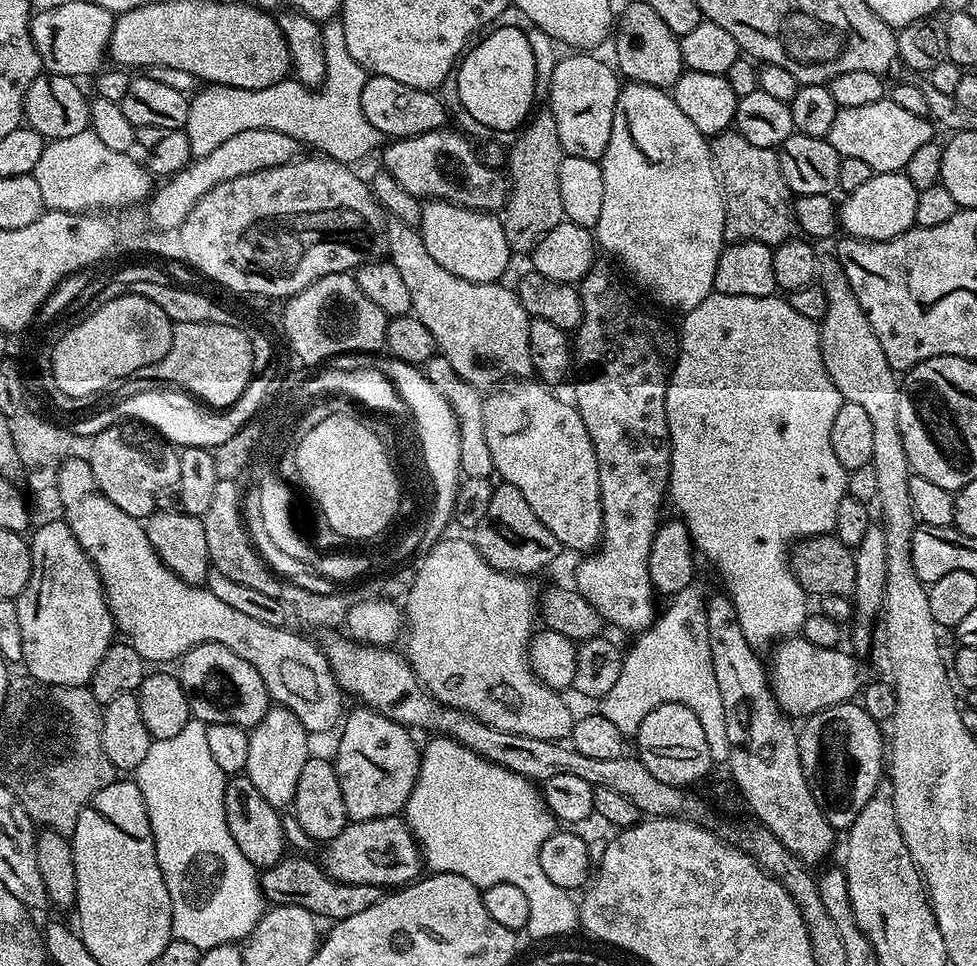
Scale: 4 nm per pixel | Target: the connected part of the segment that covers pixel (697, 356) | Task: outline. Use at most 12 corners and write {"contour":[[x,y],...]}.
{"contour":[[713,291],[666,390],[667,495],[753,649],[849,474],[817,321]]}

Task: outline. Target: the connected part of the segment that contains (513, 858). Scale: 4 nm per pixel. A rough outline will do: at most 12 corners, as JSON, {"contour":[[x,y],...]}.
{"contour":[[432,738],[402,813],[432,872],[510,882],[526,932],[580,923],[533,781]]}

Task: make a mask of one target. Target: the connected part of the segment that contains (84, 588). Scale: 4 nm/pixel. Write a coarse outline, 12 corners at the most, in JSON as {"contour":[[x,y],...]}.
{"contour":[[63,519],[31,533],[23,667],[87,685],[118,632]]}

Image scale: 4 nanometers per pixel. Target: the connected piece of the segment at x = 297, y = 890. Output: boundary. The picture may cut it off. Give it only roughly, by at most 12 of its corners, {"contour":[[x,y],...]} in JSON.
{"contour":[[304,854],[263,869],[273,905],[328,922],[354,918],[382,889],[338,882]]}

